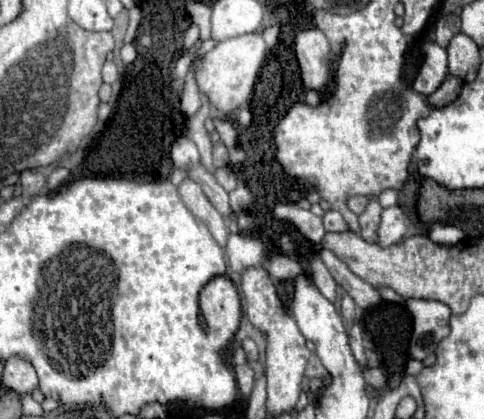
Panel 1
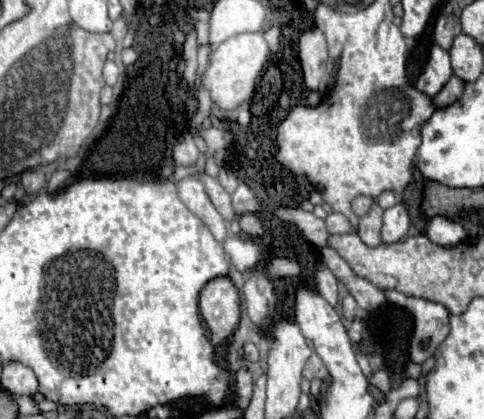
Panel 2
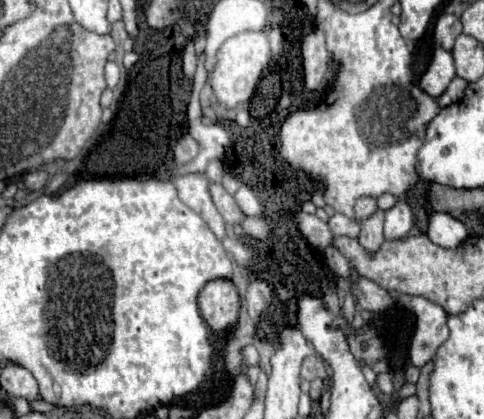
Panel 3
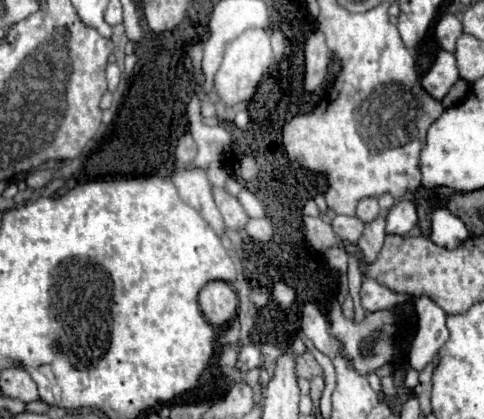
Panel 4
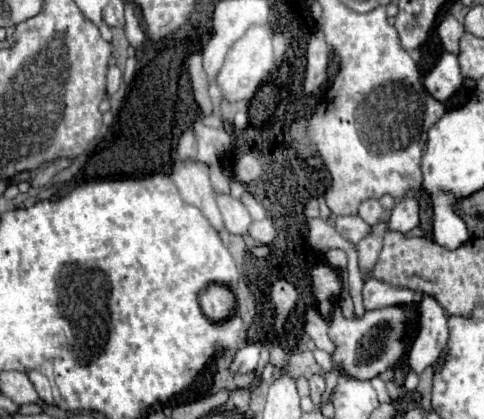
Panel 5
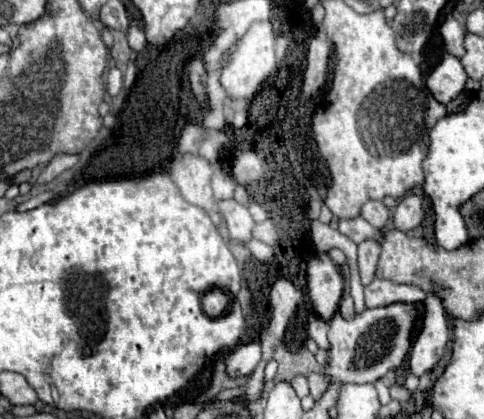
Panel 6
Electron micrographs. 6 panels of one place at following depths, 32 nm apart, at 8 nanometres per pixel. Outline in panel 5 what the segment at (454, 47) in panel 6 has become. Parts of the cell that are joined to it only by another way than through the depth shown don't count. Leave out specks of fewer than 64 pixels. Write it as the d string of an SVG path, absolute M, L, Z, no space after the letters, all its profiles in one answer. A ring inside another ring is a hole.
M448 14L448 16L444 16L444 18L442 18L442 22L438 24L436 32L438 32L438 38L440 38L440 42L442 42L444 50L448 50L448 52L456 54L456 52L458 52L460 36L464 34L464 26L462 26L454 16L450 16L450 14Z

